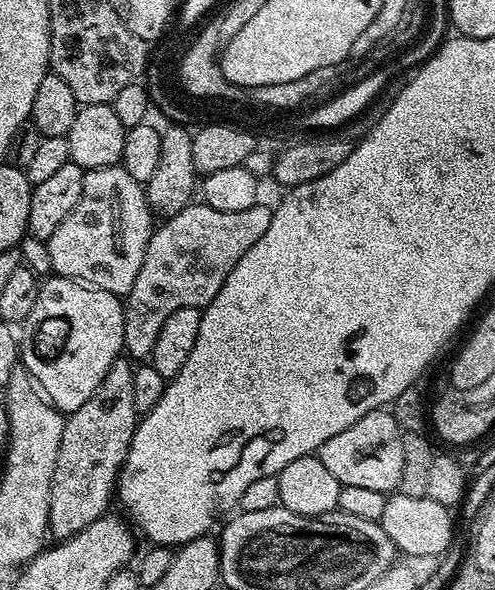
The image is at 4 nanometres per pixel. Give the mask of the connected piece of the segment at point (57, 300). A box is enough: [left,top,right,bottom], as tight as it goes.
[19,275,124,415]

